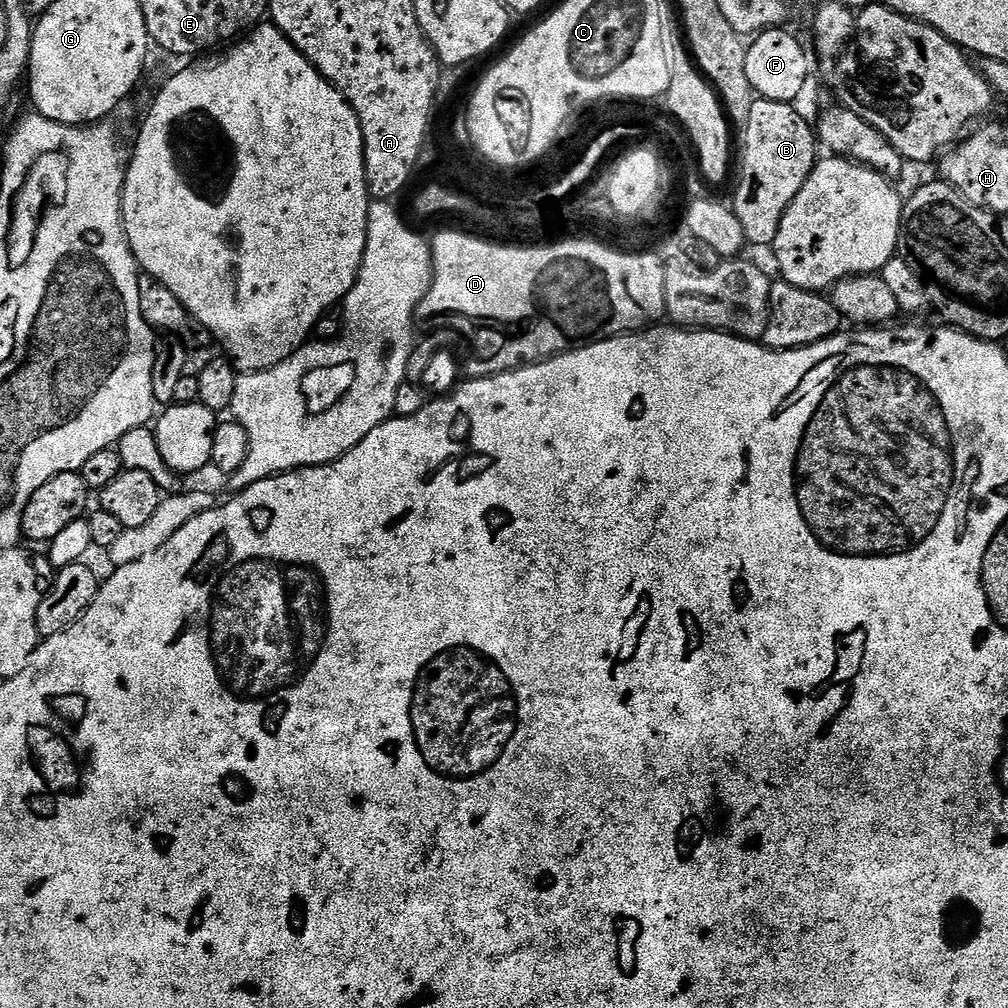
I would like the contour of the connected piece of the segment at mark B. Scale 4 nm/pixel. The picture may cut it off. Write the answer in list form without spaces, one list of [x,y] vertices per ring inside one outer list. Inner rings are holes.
[[[763,98],[753,99],[750,106],[750,118],[742,126],[742,132],[744,132],[744,141],[739,141],[738,144],[738,164],[740,160],[740,181],[736,184],[736,201],[731,201],[730,207],[733,212],[736,213],[738,222],[742,222],[742,230],[744,231],[744,239],[749,245],[752,244],[764,244],[764,246],[770,246],[776,240],[778,234],[778,226],[782,226],[782,218],[786,214],[786,210],[790,206],[790,202],[794,202],[794,198],[798,198],[798,190],[802,190],[802,186],[806,186],[806,178],[810,178],[813,168],[818,163],[818,141],[816,139],[816,133],[811,123],[807,124],[804,121],[802,113],[796,109],[795,103],[783,104],[782,102],[774,102],[773,100],[766,100]]]

